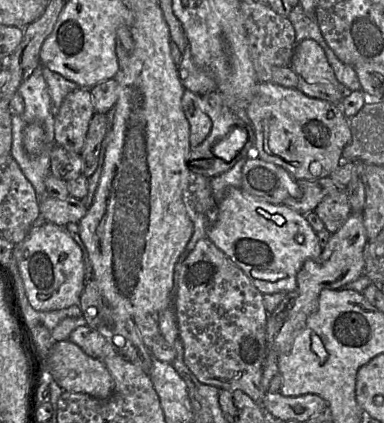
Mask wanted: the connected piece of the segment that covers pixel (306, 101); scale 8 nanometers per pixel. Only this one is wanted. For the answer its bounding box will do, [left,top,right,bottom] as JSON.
[246,82,351,180]

